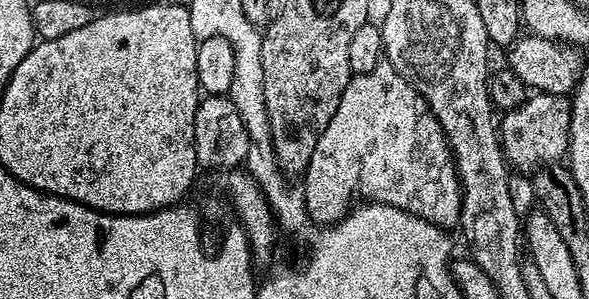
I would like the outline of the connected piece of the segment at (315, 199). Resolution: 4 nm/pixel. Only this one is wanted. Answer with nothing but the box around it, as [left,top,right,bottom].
[301,62,463,230]

